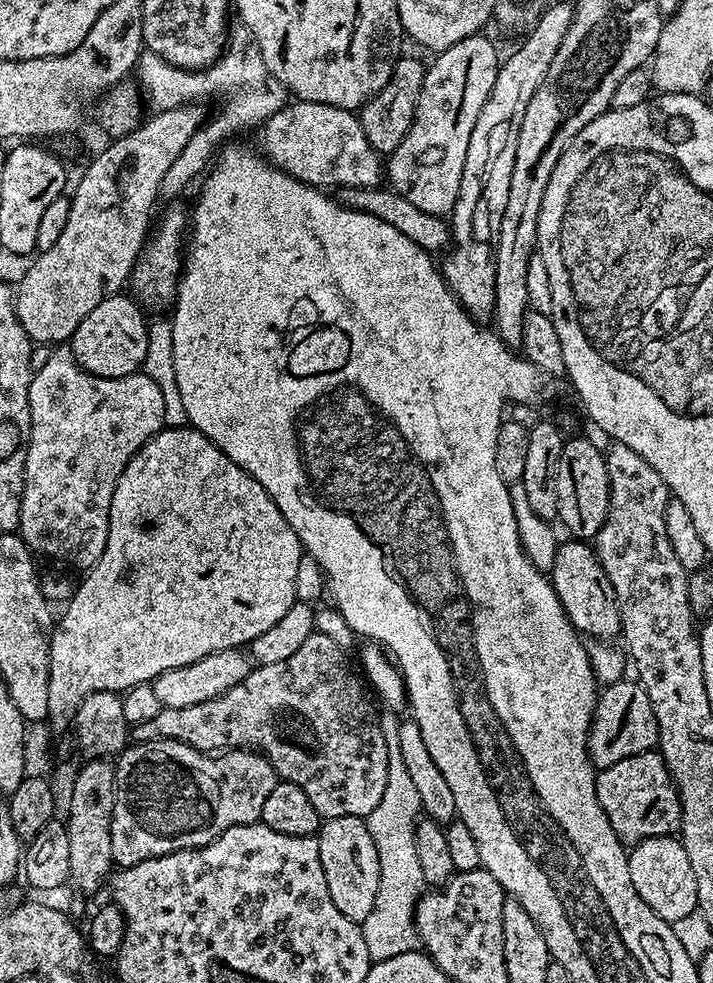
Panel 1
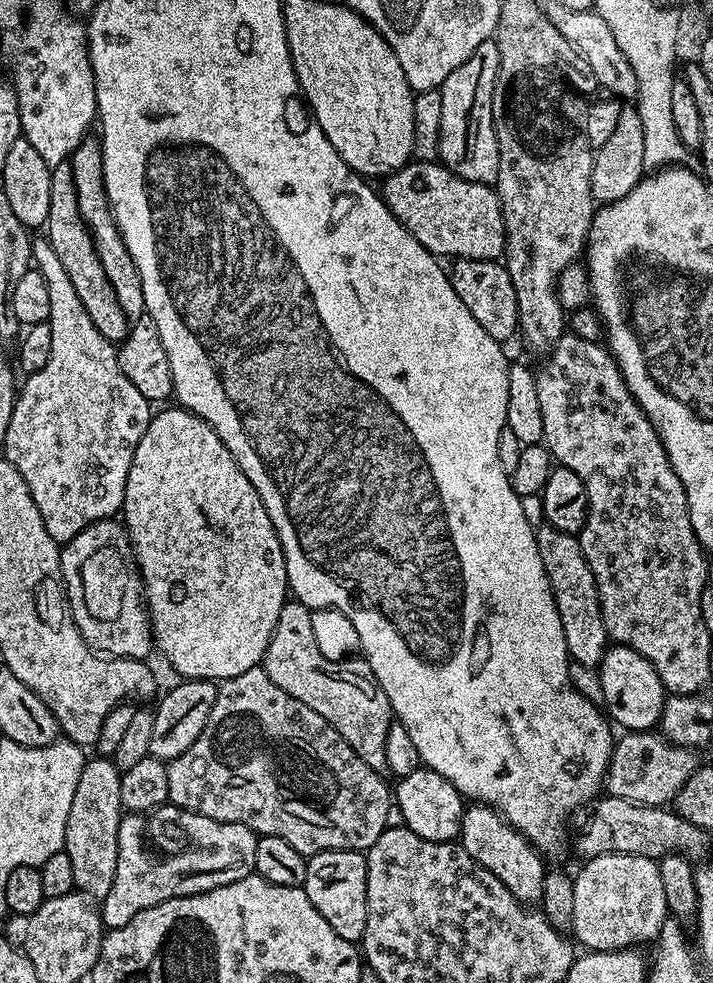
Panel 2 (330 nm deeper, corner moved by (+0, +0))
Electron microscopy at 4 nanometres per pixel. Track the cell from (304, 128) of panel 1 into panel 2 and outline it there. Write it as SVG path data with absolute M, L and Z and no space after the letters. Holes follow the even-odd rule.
M416 160L383 177L384 204L404 229L437 258L495 260L504 255L504 215L495 187L470 182L439 162Z

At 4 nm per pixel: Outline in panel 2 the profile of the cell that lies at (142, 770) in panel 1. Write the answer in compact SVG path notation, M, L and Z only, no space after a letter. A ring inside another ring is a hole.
M171 802L153 808L151 812L128 812L121 815L118 826L118 870L114 870L114 886L110 886L110 894L103 896L99 905L105 929L126 926L134 914L150 906L158 906L158 902L202 894L230 882L238 882L238 878L253 875L256 870L254 850L257 839L256 833L246 826L234 822L218 822L197 812L178 808Z

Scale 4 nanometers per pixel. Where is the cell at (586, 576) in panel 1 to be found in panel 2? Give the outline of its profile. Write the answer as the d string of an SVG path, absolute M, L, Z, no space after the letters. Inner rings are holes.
M613 643L606 648L598 672L600 692L604 695L602 704L613 725L621 724L621 729L629 732L647 732L659 725L666 699L664 683L662 678L658 678L658 670L654 670L654 666L650 666L650 662L642 658L638 650L625 644Z

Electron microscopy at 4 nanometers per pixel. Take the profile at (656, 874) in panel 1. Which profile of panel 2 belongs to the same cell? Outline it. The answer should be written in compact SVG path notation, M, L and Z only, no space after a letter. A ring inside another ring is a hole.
M610 854L609 856L596 856L583 865L585 868L575 873L574 876L574 922L572 923L570 932L574 937L577 945L585 944L583 947L589 952L618 952L622 948L635 949L636 944L644 944L655 941L660 935L664 920L670 916L668 911L668 903L666 902L666 894L662 891L662 876L660 874L660 866L657 861L646 858L645 856L627 856L626 854Z

